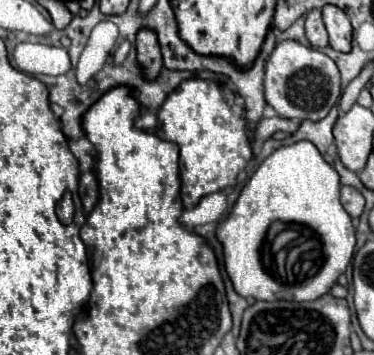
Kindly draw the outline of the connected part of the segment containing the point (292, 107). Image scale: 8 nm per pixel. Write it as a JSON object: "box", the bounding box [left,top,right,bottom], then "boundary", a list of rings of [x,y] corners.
{"box":[264,41,340,123],"boundary":[[[282,41],[276,45],[266,63],[264,97],[266,103],[272,105],[284,119],[308,119],[314,123],[322,121],[340,99],[338,67],[328,55],[318,49],[304,47],[294,41]]]}

